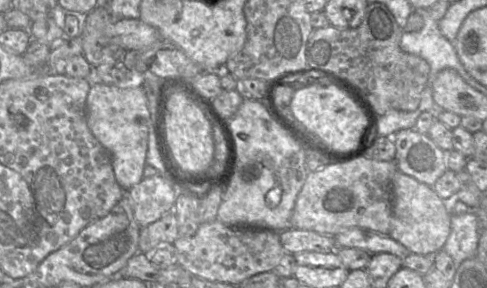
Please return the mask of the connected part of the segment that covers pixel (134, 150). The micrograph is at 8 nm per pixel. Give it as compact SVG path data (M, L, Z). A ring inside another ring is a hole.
M92 80L86 98L86 121L89 130L109 154L114 176L120 187L127 191L143 179L151 125L147 95L143 87L120 88Z

